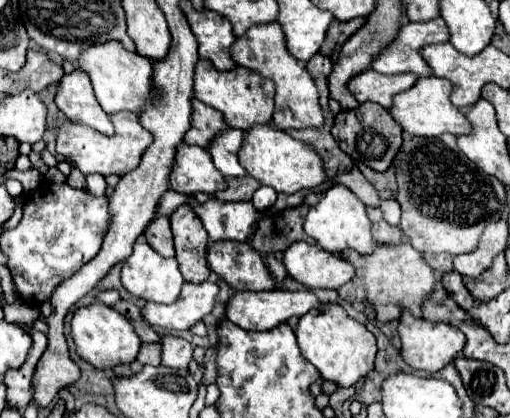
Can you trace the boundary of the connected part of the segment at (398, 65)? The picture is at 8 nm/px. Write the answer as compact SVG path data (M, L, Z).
M441 17L425 23L407 23L399 29L397 37L371 61L377 73L415 73L419 77L431 75L431 69L419 55L419 49L429 43L449 41L447 25Z

